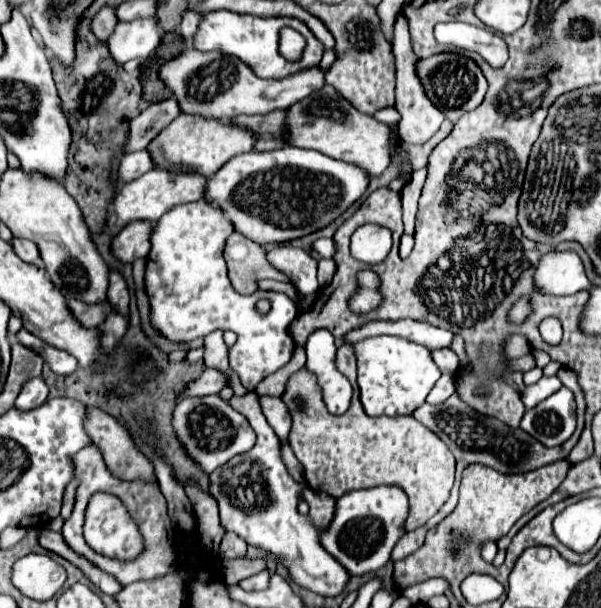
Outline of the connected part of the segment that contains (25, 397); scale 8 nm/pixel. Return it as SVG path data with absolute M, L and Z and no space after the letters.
M42 377L30 379L30 381L22 387L22 391L20 391L18 399L16 399L16 409L20 409L20 411L36 409L38 405L42 405L42 403L46 401L46 397L48 397L48 387L46 387L46 383L42 381Z

